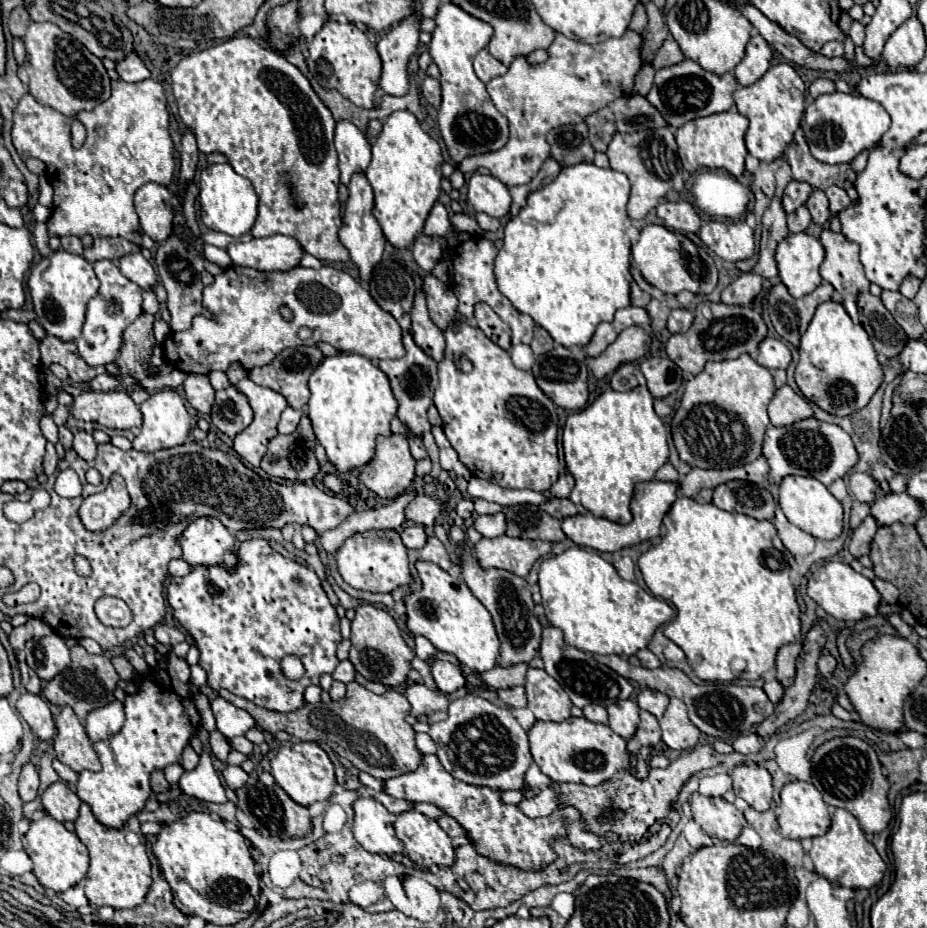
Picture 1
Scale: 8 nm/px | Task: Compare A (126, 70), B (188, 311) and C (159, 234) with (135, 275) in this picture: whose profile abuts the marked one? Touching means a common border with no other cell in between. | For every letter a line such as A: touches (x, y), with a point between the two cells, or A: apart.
A: apart
B: touches (155, 270)
C: apart

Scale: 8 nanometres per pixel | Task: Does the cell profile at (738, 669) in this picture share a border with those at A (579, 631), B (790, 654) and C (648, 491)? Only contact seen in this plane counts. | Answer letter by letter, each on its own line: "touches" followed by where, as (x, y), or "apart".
A: touches (666, 602)
B: touches (779, 648)
C: touches (665, 515)

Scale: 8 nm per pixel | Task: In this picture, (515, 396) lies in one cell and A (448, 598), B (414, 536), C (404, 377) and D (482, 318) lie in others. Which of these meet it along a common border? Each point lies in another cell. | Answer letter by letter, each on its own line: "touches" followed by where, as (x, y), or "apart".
A: apart
B: apart
C: touches (438, 382)
D: touches (489, 338)

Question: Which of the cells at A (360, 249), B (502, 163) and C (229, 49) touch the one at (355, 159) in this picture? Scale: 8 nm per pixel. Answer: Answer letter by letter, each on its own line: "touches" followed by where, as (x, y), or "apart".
A: touches (354, 172)
B: apart
C: touches (338, 162)

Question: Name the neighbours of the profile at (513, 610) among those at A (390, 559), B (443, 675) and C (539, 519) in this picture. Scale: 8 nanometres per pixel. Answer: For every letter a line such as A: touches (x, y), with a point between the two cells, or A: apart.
A: apart
B: apart
C: apart

